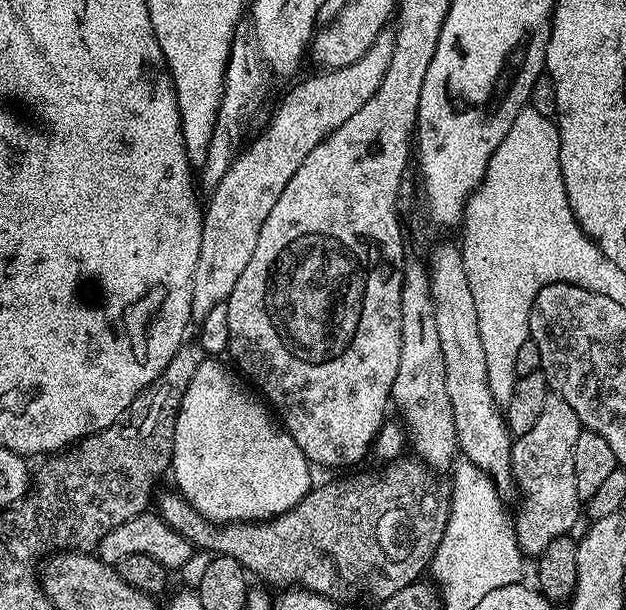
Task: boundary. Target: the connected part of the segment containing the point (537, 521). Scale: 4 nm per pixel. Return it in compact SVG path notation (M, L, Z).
M548 394L541 417L533 424L529 433L518 436L511 444L511 478L514 486L523 494L523 516L514 520L515 537L524 556L539 557L546 546L559 536L574 532L575 522L581 519L581 501L577 497L577 477L573 469L573 449L577 449L577 437L581 424L577 413L560 395Z

